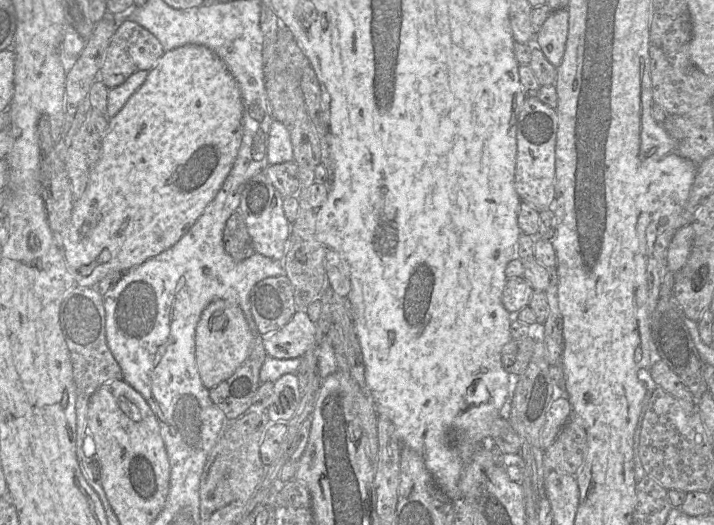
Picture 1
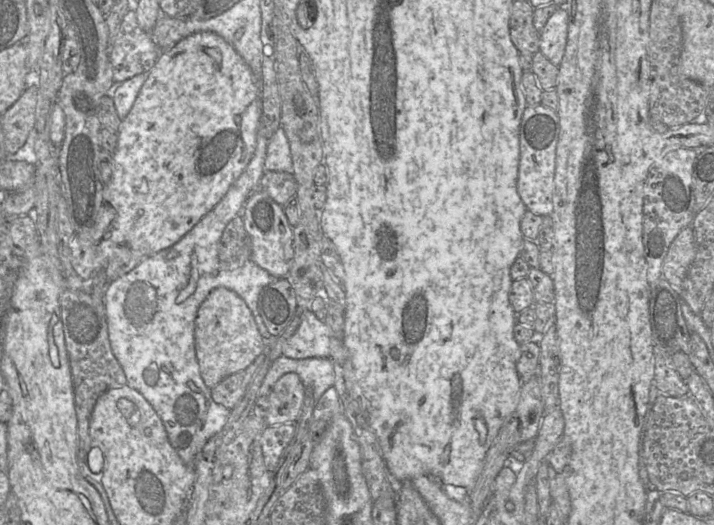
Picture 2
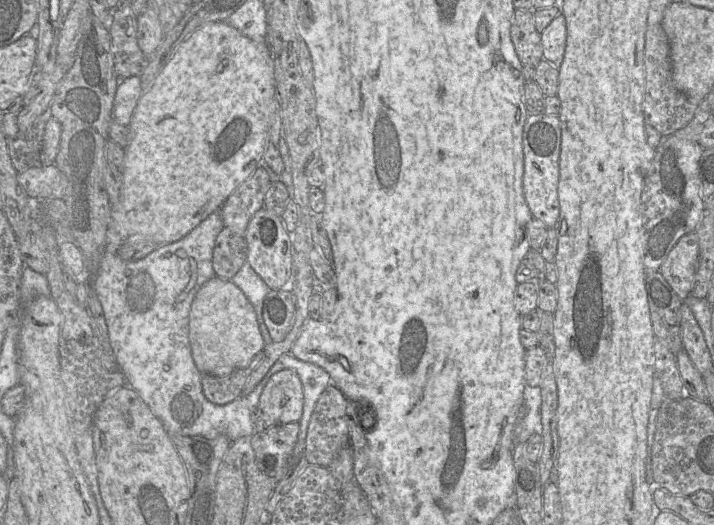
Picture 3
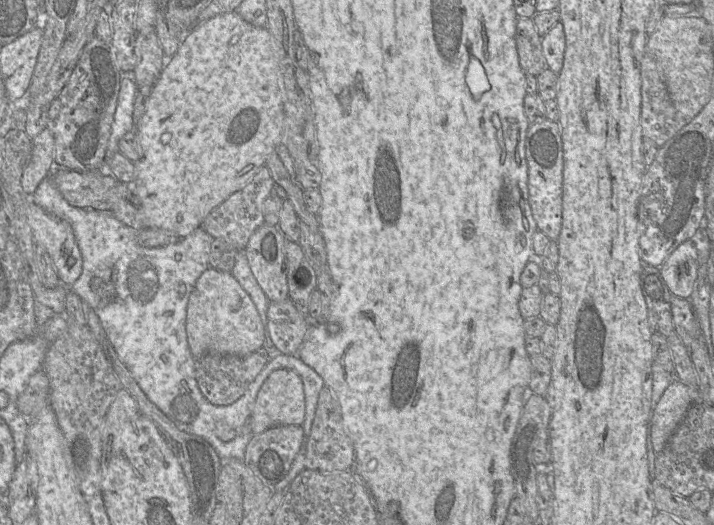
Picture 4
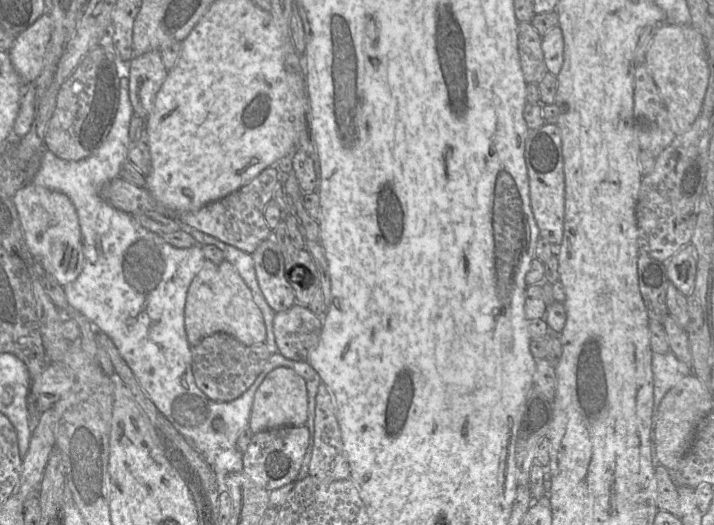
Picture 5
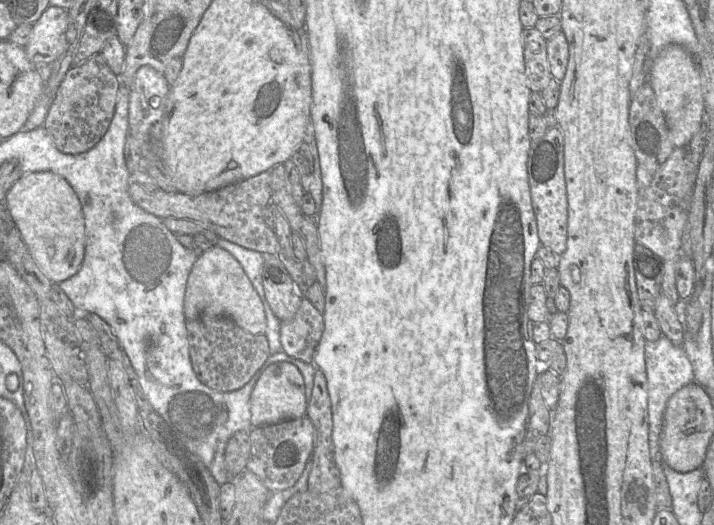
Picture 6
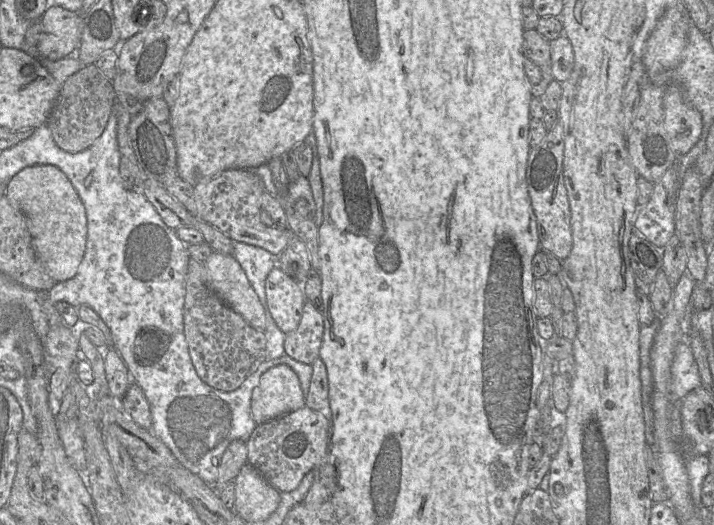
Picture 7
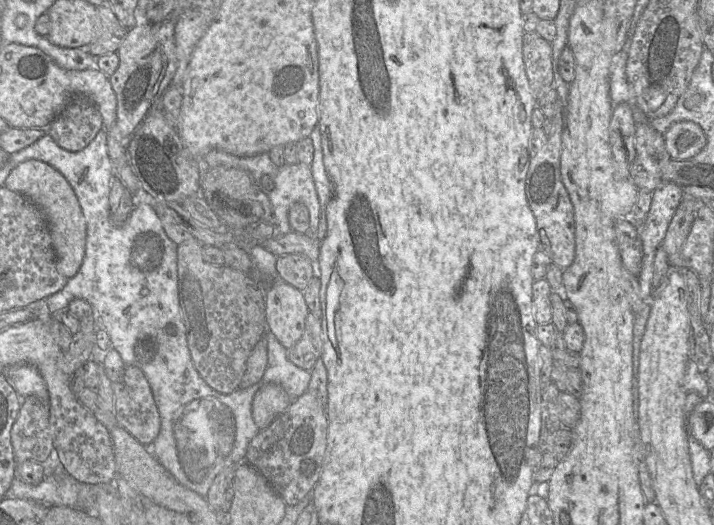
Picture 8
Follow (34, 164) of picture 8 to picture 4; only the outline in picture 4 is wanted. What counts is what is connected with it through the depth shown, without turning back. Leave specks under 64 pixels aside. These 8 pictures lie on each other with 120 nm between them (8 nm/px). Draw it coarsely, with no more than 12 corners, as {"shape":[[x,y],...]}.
{"shape":[[32,201],[34,244],[48,252],[60,283],[72,286],[82,256],[71,225]]}

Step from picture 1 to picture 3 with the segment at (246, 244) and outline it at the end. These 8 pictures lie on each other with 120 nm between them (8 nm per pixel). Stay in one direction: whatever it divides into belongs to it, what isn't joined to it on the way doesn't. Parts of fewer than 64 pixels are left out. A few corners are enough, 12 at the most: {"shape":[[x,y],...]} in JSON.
{"shape":[[224,227],[215,239],[215,276],[231,280],[246,262],[244,236]]}

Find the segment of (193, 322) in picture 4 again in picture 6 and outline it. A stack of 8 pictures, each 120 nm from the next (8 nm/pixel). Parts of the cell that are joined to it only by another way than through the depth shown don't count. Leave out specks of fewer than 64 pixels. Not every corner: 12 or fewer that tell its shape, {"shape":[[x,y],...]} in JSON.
{"shape":[[218,245],[196,259],[186,320],[231,318],[251,334],[267,327],[241,264]]}

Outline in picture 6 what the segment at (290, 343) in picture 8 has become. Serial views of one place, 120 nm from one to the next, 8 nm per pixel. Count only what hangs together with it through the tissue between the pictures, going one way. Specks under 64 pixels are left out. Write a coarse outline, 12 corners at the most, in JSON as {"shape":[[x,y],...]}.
{"shape":[[276,254],[264,255],[262,283],[279,321],[301,304],[295,282]]}

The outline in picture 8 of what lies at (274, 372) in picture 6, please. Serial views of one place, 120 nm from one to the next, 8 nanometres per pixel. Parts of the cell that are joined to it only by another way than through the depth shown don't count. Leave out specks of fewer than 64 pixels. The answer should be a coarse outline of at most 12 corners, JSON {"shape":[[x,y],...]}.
{"shape":[[278,384],[254,396],[252,416],[260,430],[291,404]]}

